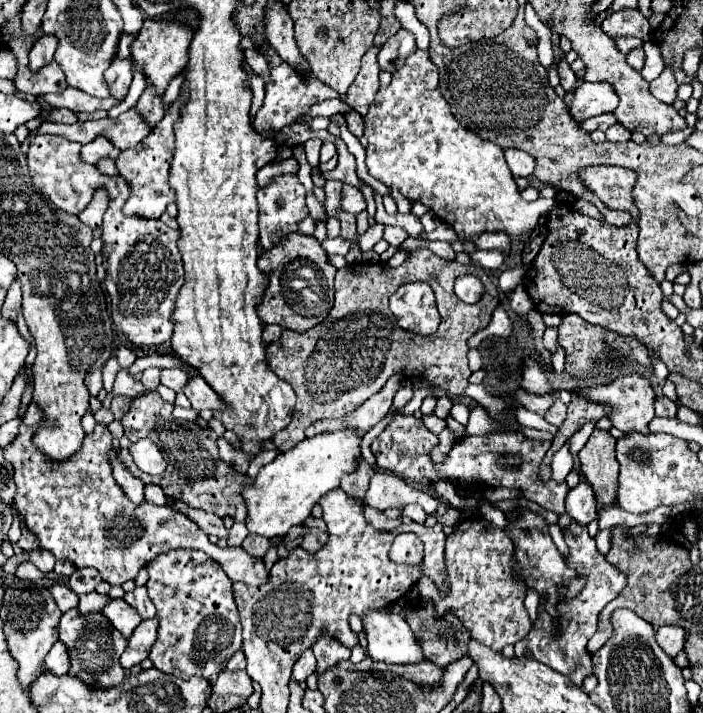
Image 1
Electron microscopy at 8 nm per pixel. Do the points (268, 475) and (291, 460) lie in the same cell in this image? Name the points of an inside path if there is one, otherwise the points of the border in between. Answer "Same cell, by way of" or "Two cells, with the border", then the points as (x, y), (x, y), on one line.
Same cell, by way of (279, 470)

